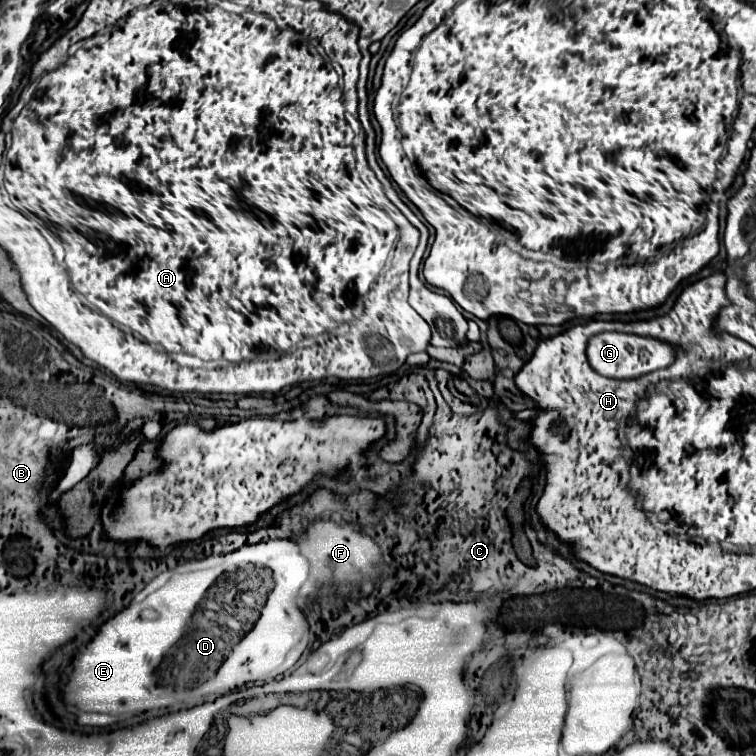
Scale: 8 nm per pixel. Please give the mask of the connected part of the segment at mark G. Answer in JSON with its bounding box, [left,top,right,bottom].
[587,331,681,379]

